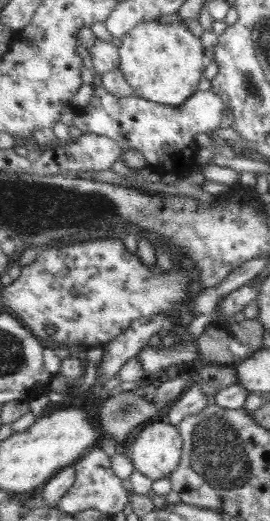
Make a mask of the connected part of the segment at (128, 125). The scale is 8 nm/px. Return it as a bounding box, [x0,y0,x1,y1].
[71,84,223,176]

